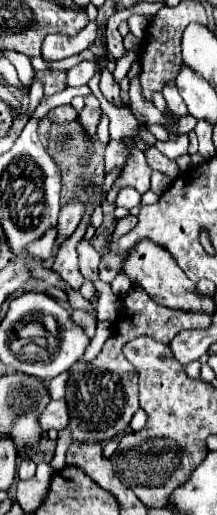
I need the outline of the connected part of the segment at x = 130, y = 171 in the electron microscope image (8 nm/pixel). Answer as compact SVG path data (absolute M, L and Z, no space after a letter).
M133 149L131 155L127 157L127 163L121 169L121 175L115 179L115 183L111 185L105 199L111 207L115 207L115 199L123 187L133 187L139 193L147 193L149 183L151 183L151 167L147 165L143 151Z

